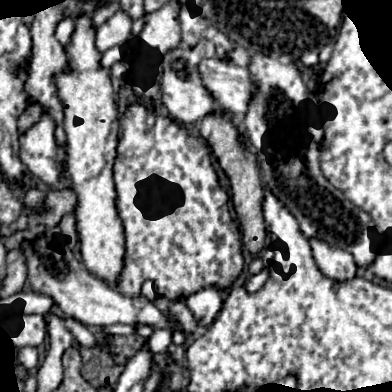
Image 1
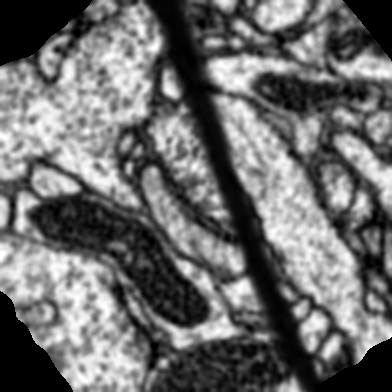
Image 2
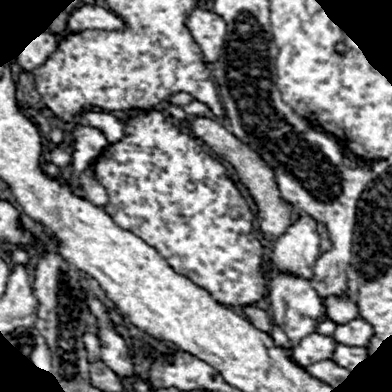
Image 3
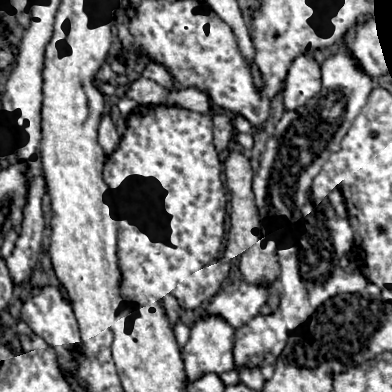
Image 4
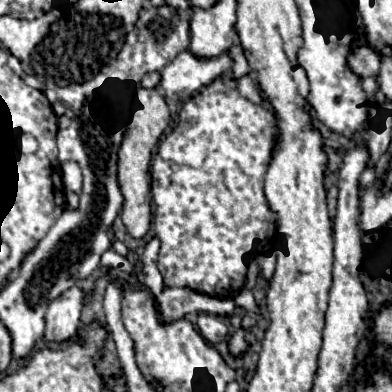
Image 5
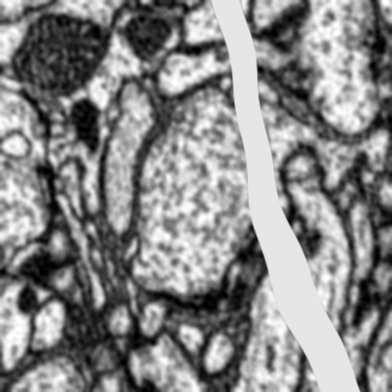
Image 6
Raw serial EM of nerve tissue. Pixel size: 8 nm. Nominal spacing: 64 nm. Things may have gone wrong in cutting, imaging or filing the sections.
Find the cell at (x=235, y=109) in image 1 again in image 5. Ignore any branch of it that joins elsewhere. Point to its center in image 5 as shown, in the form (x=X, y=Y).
(x=184, y=77)

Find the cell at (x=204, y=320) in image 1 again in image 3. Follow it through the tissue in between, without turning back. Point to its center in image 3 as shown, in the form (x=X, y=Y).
(x=114, y=129)

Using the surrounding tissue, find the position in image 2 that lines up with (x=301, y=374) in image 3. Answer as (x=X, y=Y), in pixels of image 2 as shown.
(x=338, y=333)

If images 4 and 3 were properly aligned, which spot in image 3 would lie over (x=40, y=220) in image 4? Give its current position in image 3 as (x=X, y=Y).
(x=100, y=303)

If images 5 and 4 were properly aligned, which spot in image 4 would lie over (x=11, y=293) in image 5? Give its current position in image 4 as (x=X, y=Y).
(x=360, y=93)

